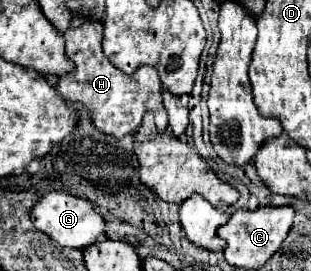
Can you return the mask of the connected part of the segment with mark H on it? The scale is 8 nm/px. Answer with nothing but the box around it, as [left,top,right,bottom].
[58,21,162,137]

